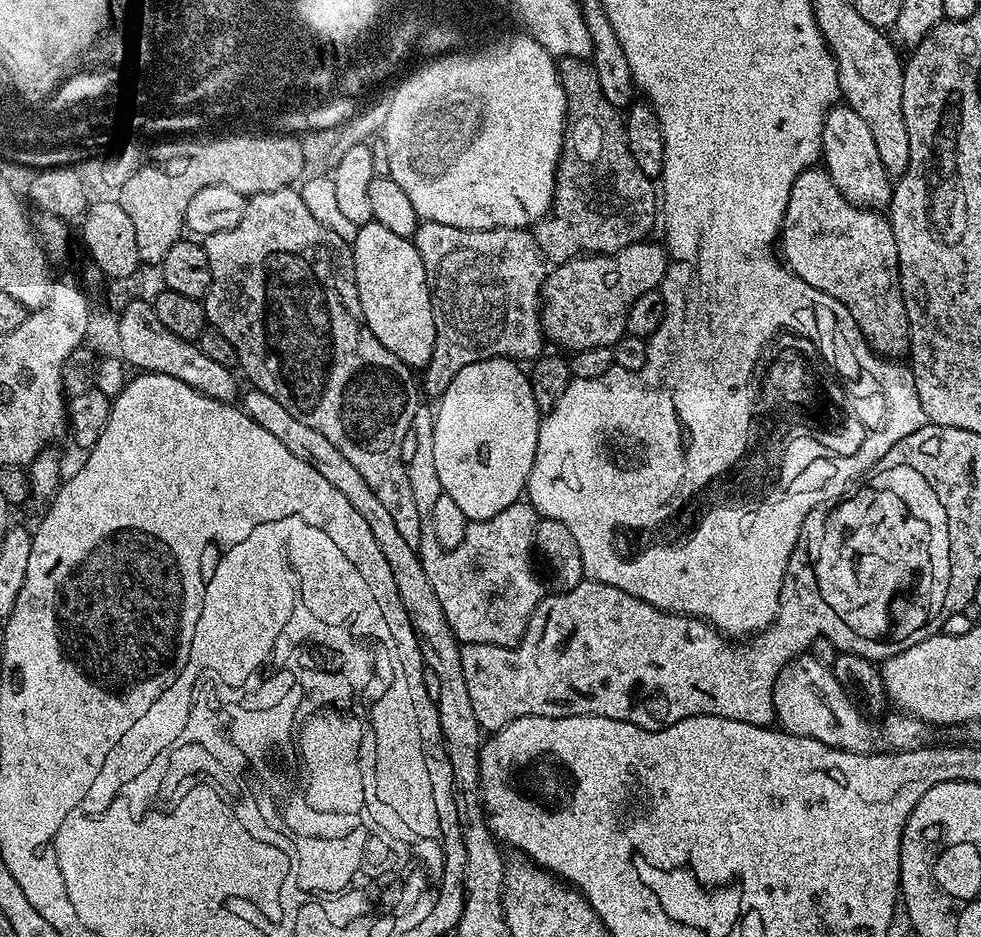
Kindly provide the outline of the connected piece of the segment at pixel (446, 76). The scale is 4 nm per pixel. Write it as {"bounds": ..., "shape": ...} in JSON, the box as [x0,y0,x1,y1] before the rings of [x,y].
{"bounds":[382,40,567,230],"shape":[[[511,40],[509,44],[496,44],[496,48],[488,48],[488,52],[484,52],[484,56],[477,56],[473,50],[466,51],[465,56],[460,54],[439,55],[429,59],[417,70],[413,76],[408,76],[396,88],[396,93],[388,100],[388,109],[384,112],[384,120],[382,116],[382,132],[384,128],[384,136],[382,142],[386,146],[386,155],[389,158],[389,176],[392,180],[402,188],[406,198],[410,200],[410,206],[414,206],[417,217],[421,221],[429,220],[430,222],[442,222],[446,226],[458,226],[459,228],[473,228],[474,230],[486,230],[487,228],[522,228],[527,229],[529,226],[535,225],[537,220],[547,216],[548,209],[552,207],[552,195],[554,194],[554,186],[556,185],[556,163],[560,160],[560,147],[564,144],[564,126],[567,115],[567,100],[564,91],[560,86],[560,74],[558,71],[557,61],[546,51],[542,45],[535,40]]]}

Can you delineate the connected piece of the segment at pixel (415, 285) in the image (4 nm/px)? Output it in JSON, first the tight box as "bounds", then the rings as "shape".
{"bounds":[350,222,436,370],"shape":[[[373,222],[357,227],[350,247],[358,298],[369,330],[403,364],[413,370],[423,370],[432,357],[436,327],[432,291],[428,289],[426,270],[415,243],[409,237],[394,234],[394,230],[386,230],[386,226]]]}

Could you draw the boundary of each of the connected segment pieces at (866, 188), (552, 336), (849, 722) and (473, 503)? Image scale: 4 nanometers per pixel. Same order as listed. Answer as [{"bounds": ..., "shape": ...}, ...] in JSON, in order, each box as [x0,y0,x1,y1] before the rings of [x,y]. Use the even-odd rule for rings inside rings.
[{"bounds":[822,103,894,210],"shape":[[[837,103],[825,114],[822,142],[823,167],[834,186],[838,186],[840,193],[851,204],[873,210],[884,210],[891,205],[894,184],[886,166],[882,166],[882,158],[878,158],[878,146],[874,146],[874,138],[866,122],[862,122],[862,118],[858,118],[858,114],[854,114],[847,104]]]},{"bounds":[540,239,668,352],"shape":[[[651,239],[642,240],[639,244],[631,244],[617,252],[605,256],[585,254],[576,256],[555,265],[556,268],[547,273],[544,285],[540,287],[540,326],[549,341],[552,340],[572,352],[581,352],[587,348],[612,348],[626,335],[628,327],[628,311],[630,306],[642,294],[659,289],[662,278],[668,269],[668,253],[663,243],[652,244]]]},{"bounds":[770,654,880,753],"shape":[[[810,654],[795,656],[781,668],[784,669],[777,674],[776,681],[770,684],[770,699],[783,731],[802,738],[814,738],[814,742],[847,752],[871,753],[877,747],[880,732],[872,725],[875,723],[866,718],[856,701],[838,686],[831,668],[814,662]]]},{"bounds":[434,357,542,521],"shape":[[[505,357],[490,358],[489,360],[479,360],[470,366],[462,366],[462,370],[458,370],[458,374],[454,374],[454,378],[450,382],[450,386],[446,386],[446,390],[438,397],[438,403],[434,408],[434,465],[438,472],[438,481],[441,482],[443,493],[449,495],[454,500],[455,505],[462,510],[469,521],[489,520],[494,518],[494,514],[502,514],[502,510],[506,510],[506,506],[517,503],[525,495],[528,487],[528,475],[534,466],[534,454],[538,446],[538,430],[542,413],[540,408],[534,402],[534,392],[528,381],[528,372],[525,371],[517,361],[509,360]]]}]

